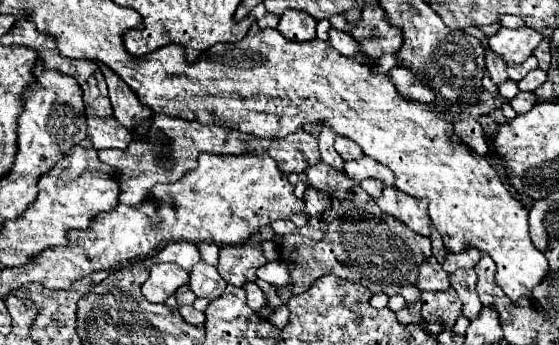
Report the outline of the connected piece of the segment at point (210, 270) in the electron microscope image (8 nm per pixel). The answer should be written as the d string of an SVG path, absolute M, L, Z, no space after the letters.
M197 262L197 266L189 272L189 288L197 298L215 300L225 290L223 278L219 278L219 272L215 266L209 266L205 262Z

